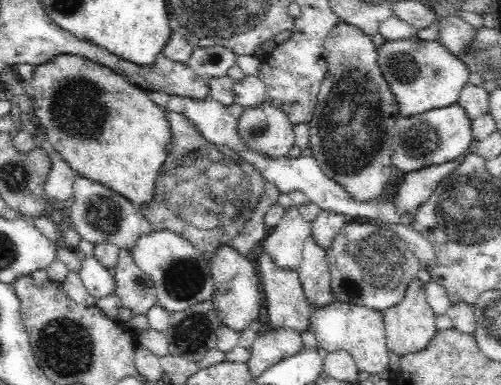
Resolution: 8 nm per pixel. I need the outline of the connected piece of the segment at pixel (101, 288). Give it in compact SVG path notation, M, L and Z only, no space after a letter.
M95 257L81 261L80 279L84 287L95 300L115 293L115 283L112 272L106 269Z

